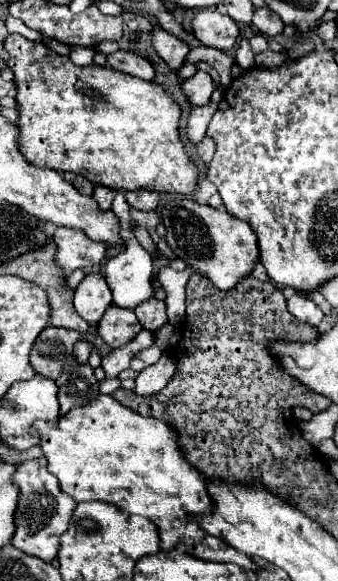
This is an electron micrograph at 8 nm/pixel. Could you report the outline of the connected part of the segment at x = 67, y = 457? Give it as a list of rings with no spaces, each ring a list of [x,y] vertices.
[[[100,394],[86,406],[58,416],[56,422],[36,422],[32,432],[40,436],[48,470],[58,478],[64,494],[76,502],[110,502],[128,514],[152,520],[160,532],[164,550],[166,544],[174,542],[176,534],[182,538],[186,516],[202,512],[202,504],[196,506],[194,500],[190,508],[176,500],[176,494],[208,494],[200,472],[184,460],[176,444],[176,432],[162,420],[140,416],[122,406],[112,396]]]

